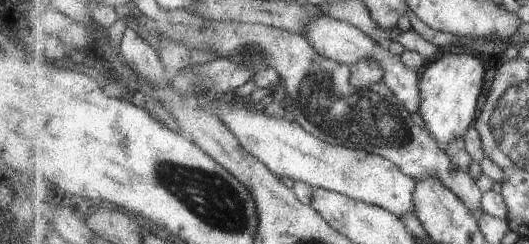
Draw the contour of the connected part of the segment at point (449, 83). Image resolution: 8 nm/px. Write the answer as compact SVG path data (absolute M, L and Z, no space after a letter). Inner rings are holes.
M444 50L434 61L426 63L421 70L420 116L425 128L443 147L456 138L464 137L471 129L470 124L476 120L478 113L478 98L482 92L482 83L486 68L477 54L463 50Z

